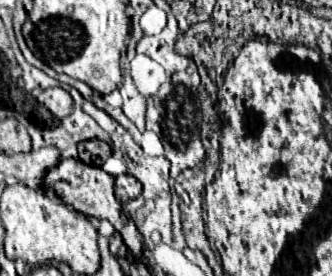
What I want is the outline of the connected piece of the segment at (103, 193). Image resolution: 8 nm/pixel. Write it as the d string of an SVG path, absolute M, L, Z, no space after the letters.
M60 158L60 162L46 172L42 184L44 184L46 192L54 192L64 204L72 206L76 212L82 212L86 216L94 216L98 220L108 220L116 228L116 232L122 234L124 244L128 246L130 254L136 260L142 258L142 254L144 254L144 238L138 232L134 220L128 218L122 204L114 196L114 176L106 174L100 166L90 166L90 164L84 164L84 162L76 160L76 158Z

